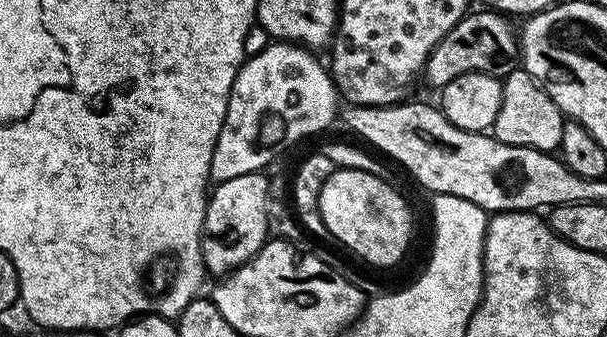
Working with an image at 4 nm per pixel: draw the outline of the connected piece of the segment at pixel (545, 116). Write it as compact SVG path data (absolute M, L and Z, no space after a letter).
M514 70L510 76L504 77L501 89L503 102L499 106L491 135L499 142L507 142L511 146L556 153L561 146L566 117L561 115L559 106L555 106L552 98L541 89L541 85L531 78L531 74Z

